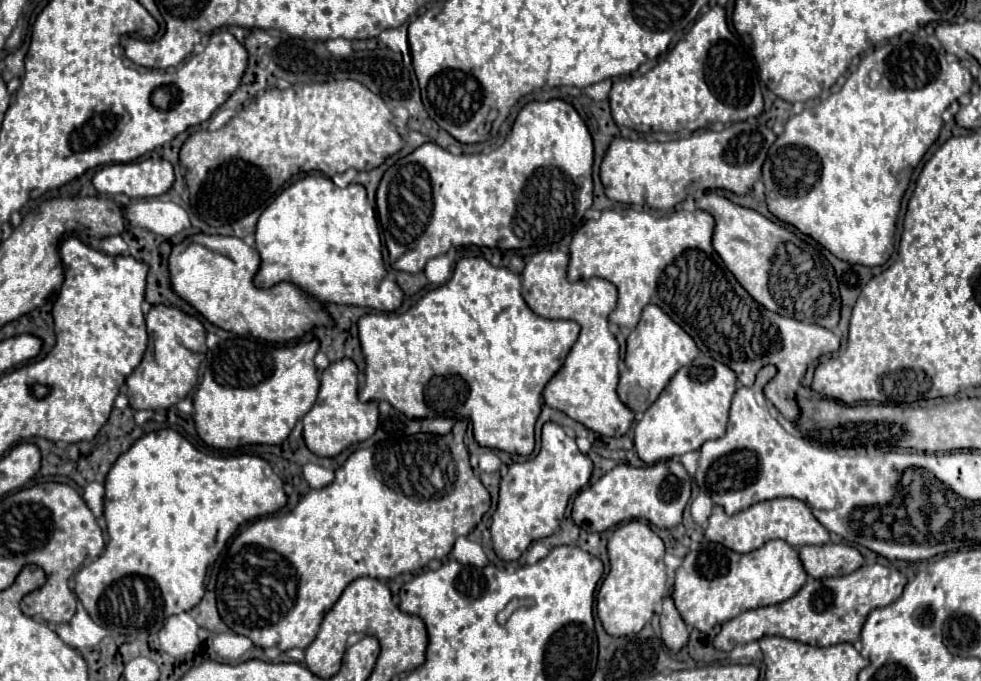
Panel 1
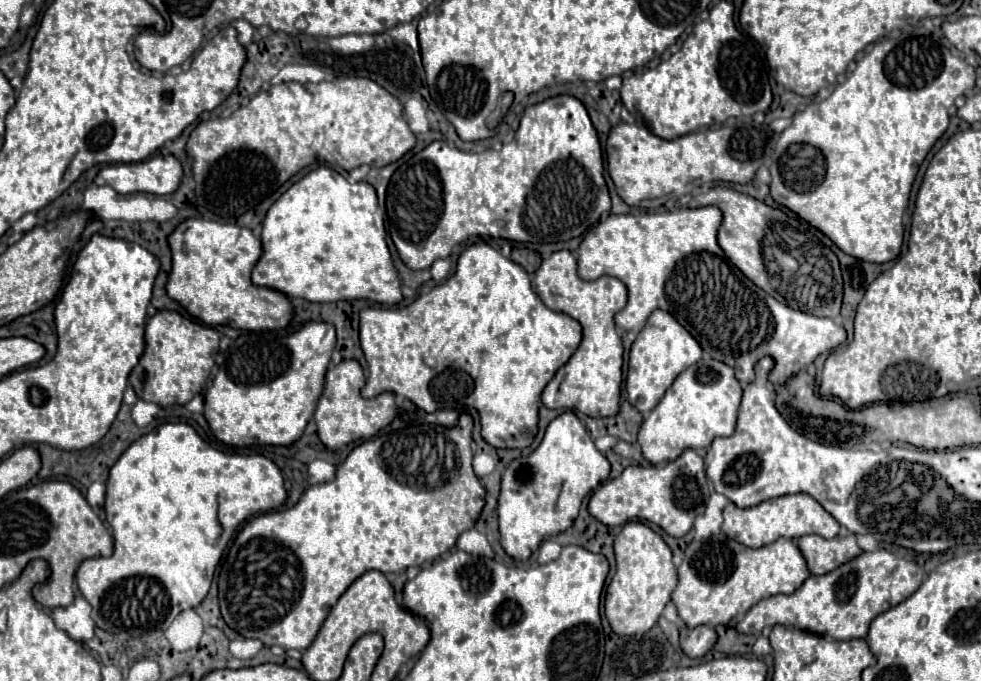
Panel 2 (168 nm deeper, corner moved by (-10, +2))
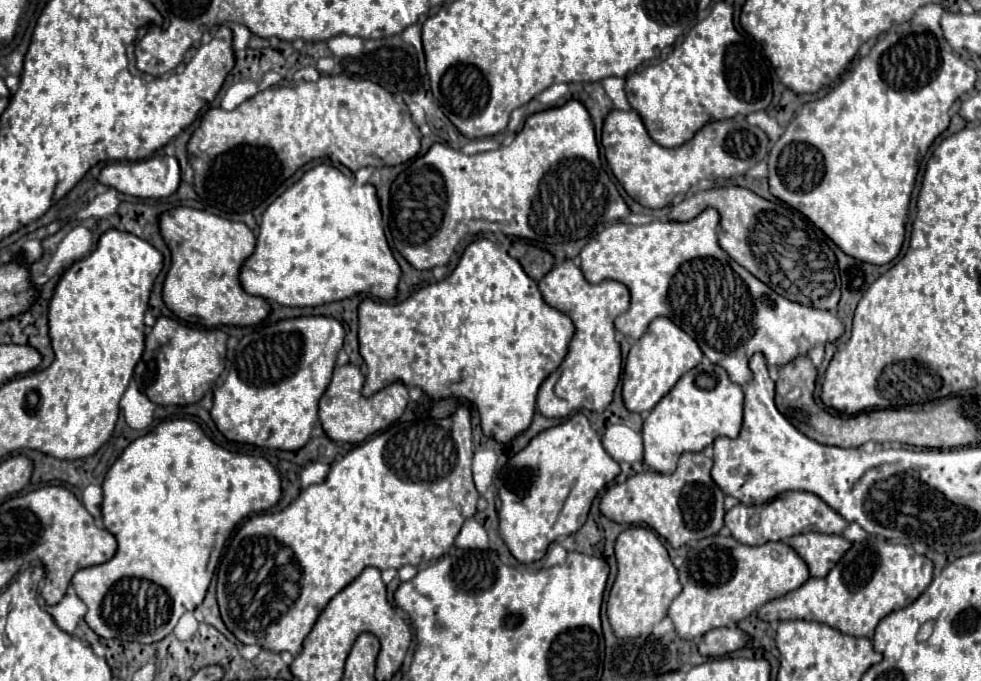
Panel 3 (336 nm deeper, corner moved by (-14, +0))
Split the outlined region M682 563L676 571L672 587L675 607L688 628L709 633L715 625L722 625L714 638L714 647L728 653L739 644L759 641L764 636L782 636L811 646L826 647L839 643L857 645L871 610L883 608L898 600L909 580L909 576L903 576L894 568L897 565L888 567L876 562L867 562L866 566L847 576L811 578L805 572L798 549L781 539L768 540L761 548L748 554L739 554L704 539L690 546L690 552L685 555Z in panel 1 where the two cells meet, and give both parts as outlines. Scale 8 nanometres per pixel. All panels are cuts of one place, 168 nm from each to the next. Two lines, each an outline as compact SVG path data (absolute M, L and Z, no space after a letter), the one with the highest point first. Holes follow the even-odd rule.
M704 539L690 546L690 552L685 555L682 563L674 578L673 600L685 625L699 632L709 633L715 625L723 625L741 612L781 604L797 595L808 579L798 549L781 539L768 540L761 548L748 554L739 554L721 544Z
M867 562L866 566L859 568L856 572L851 572L847 576L821 579L808 577L801 591L797 592L797 595L793 596L793 598L774 606L747 610L741 612L735 618L727 620L714 638L714 647L716 650L730 653L739 644L744 645L748 644L748 642L759 641L764 636L782 636L782 638L789 638L789 640L796 640L796 642L803 642L811 646L826 647L839 643L857 645L860 641L861 630L871 610L883 608L888 604L892 604L894 600L898 600L909 580L909 576L903 576L894 566L897 565L888 567L876 562Z

